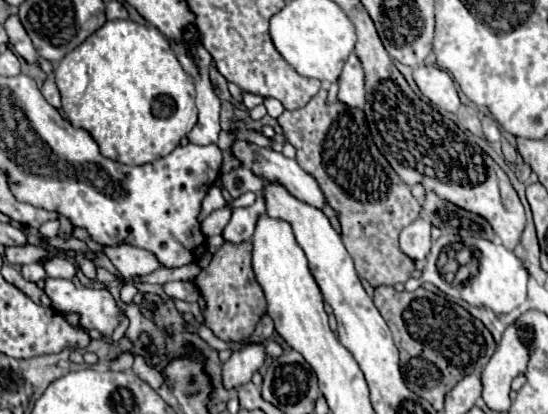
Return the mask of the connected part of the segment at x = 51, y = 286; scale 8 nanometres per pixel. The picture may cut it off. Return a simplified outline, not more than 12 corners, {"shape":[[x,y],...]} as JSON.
{"shape":[[46,278],[44,292],[60,312],[112,334],[124,314],[108,290]]}

